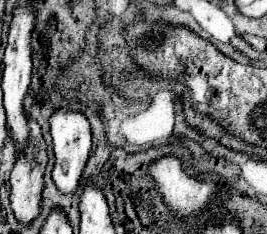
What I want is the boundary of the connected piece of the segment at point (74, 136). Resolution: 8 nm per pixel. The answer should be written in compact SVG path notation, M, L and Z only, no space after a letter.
M57 110L51 116L51 136L53 136L53 152L55 152L55 168L53 180L63 194L73 194L81 182L85 164L91 152L91 128L83 114L73 114L69 110Z

